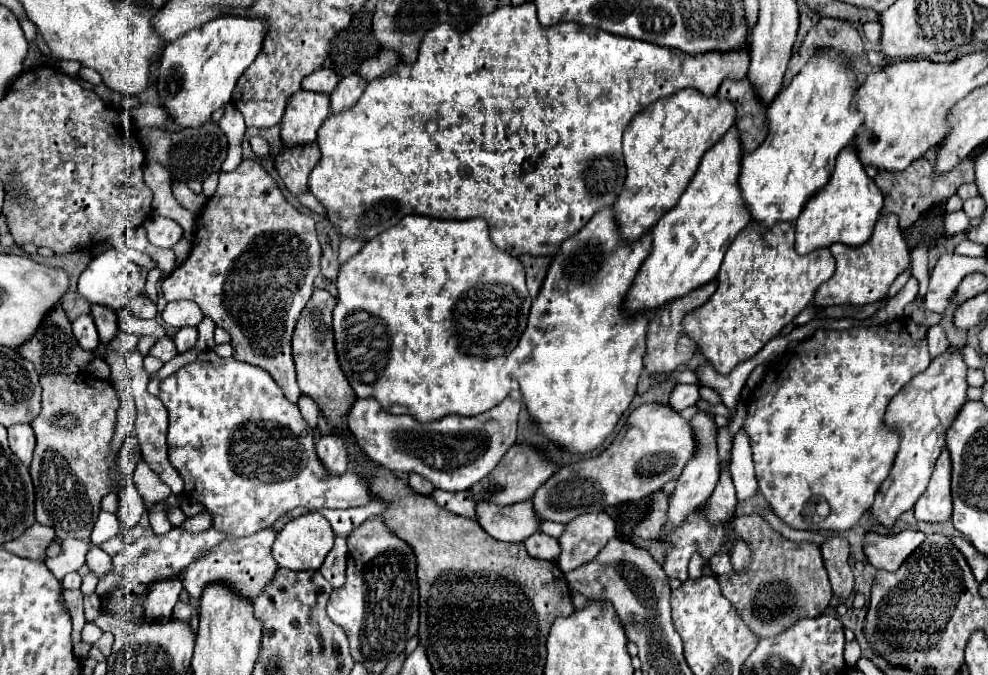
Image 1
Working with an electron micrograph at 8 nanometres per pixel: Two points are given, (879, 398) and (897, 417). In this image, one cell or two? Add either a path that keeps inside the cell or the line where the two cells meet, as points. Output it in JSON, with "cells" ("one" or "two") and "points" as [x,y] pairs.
{"cells":"two","points":[[895,457],[900,446],[901,437],[895,427],[889,426],[885,422],[884,417],[894,395],[914,377]]}

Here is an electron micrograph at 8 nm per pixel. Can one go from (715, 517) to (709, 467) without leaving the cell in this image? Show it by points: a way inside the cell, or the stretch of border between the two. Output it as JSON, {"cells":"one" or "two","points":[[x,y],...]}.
{"cells":"two","points":[[704,505],[706,504],[707,500],[710,500],[710,497],[712,496],[712,493],[714,492],[716,485],[718,484],[722,463]]}

